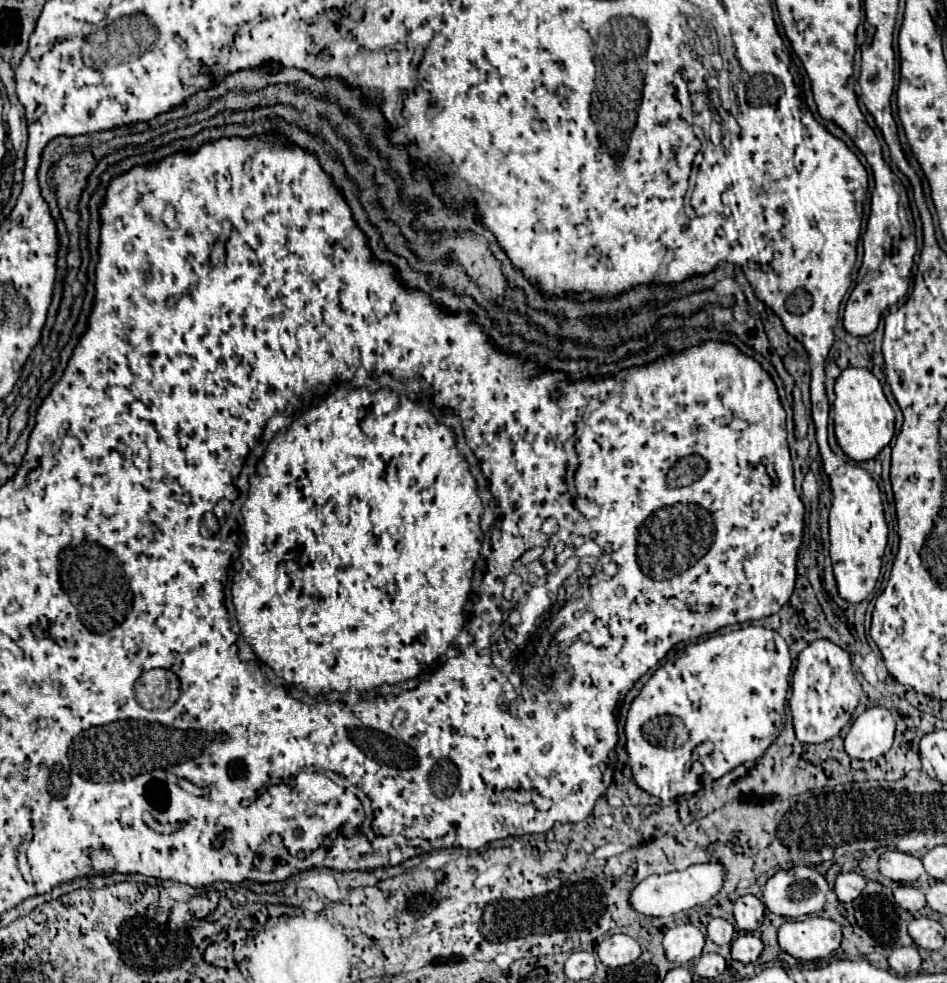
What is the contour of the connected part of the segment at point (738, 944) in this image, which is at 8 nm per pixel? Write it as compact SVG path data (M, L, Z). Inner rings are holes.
M745 933L731 943L731 957L741 963L755 963L761 951L763 951L763 941L751 933Z

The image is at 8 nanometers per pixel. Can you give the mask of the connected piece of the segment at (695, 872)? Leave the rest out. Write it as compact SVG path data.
M711 861L711 863L703 863L703 865L691 865L683 871L673 871L673 873L667 873L667 875L651 875L633 889L631 905L639 913L651 915L651 917L675 915L679 911L691 909L695 905L701 905L701 903L713 899L723 887L725 873L727 871L719 861Z

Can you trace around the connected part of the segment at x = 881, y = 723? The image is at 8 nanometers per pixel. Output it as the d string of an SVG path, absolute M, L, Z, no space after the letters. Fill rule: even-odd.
M871 707L861 713L845 735L845 751L853 759L869 761L887 753L893 745L895 721L885 707Z

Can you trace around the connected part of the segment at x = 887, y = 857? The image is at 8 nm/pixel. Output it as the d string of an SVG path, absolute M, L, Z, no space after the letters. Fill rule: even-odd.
M885 851L879 857L879 871L891 881L913 883L923 873L923 863L921 859L901 851Z

